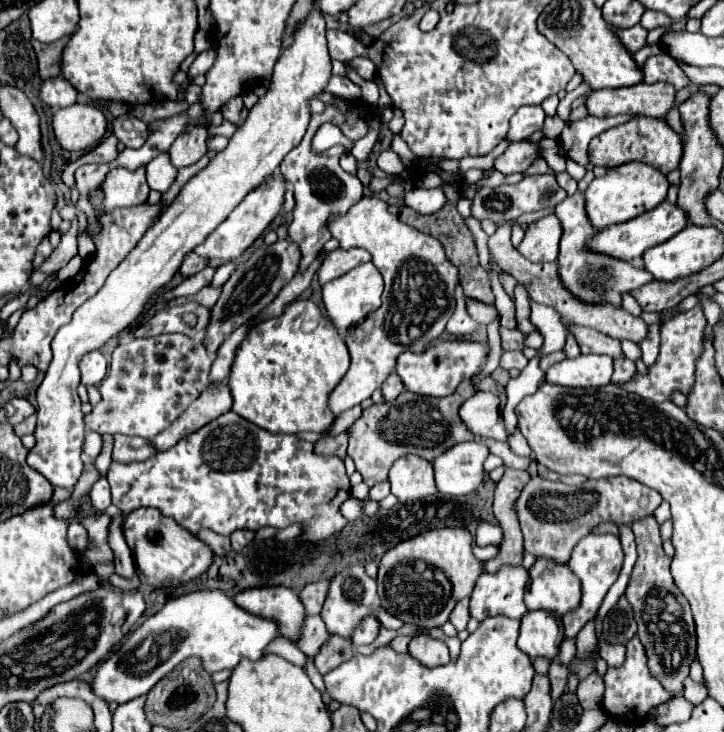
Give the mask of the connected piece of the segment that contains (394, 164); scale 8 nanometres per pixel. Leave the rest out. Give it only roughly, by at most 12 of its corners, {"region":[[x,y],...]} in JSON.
{"region":[[392,149],[380,153],[378,167],[390,175],[404,171]]}

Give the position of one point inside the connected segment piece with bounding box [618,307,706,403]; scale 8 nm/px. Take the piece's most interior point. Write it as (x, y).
(683, 336)

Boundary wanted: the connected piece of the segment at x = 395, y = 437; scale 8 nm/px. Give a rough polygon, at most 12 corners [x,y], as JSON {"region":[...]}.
{"region":[[402,391],[346,429],[348,455],[368,487],[406,455],[434,461],[472,441],[458,415],[474,395]]}

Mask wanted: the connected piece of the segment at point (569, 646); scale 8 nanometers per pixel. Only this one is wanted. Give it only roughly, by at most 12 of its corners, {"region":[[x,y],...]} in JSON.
{"region":[[576,639],[560,645],[560,663],[568,665],[576,655]]}

